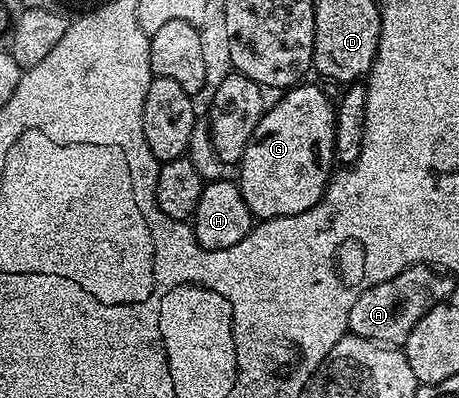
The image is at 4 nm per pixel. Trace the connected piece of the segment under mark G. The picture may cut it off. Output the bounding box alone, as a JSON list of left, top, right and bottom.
[239,83,337,219]

